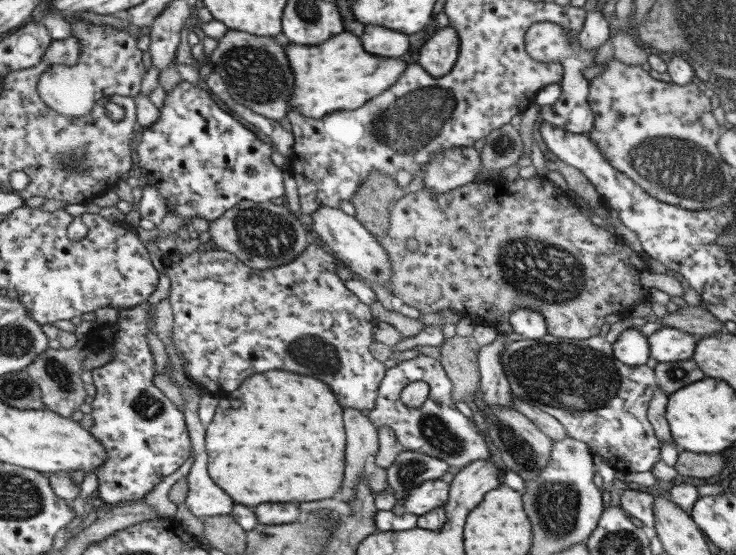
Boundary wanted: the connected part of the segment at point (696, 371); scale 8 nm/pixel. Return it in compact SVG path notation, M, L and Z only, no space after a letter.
M691 358L679 362L658 362L655 366L659 387L671 396L679 389L702 380L705 373Z

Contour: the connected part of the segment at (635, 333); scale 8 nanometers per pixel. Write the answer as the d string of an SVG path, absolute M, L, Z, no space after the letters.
M637 327L623 331L613 345L614 355L627 366L647 364L652 357L648 336Z

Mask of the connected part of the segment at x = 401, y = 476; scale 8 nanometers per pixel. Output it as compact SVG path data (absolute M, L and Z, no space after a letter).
M403 451L388 469L388 481L397 498L393 511L397 514L406 512L406 496L411 489L427 481L441 478L450 464L446 460L429 456L423 452Z

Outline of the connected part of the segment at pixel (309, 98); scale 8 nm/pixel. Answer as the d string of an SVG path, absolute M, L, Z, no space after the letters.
M345 31L333 36L319 46L285 46L287 56L291 56L291 68L295 74L295 92L291 97L291 110L313 119L325 119L338 111L353 111L367 104L371 98L383 94L391 88L399 76L406 72L409 63L397 58L379 58L369 54L361 38Z

